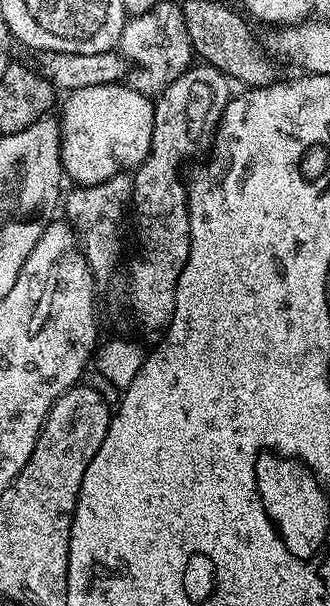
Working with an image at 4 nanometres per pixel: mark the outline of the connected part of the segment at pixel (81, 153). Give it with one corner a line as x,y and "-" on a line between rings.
119,81
70,91
65,99
64,115
59,116
60,156
64,174
73,184
106,181
139,167
150,153
154,103
149,96

